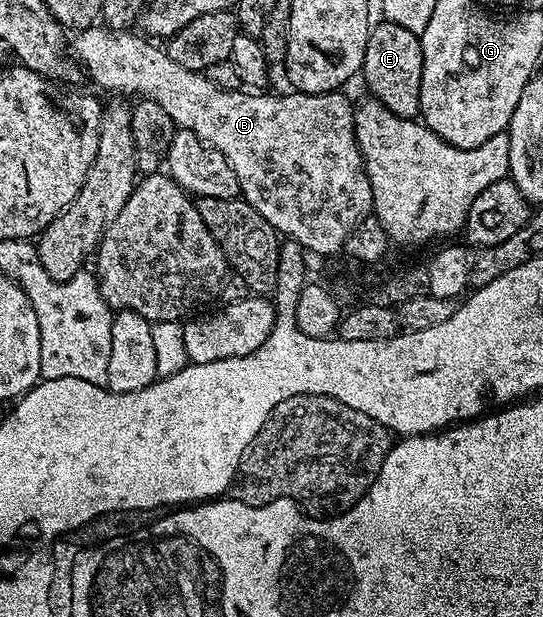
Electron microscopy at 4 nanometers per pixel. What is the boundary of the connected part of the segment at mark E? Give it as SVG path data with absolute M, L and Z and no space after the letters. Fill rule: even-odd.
M384 21L378 22L369 32L367 49L363 57L360 74L365 75L365 83L369 86L368 94L378 99L384 107L391 109L404 119L417 119L421 114L421 82L423 81L423 53L420 38L411 33L411 29L403 29L403 25L395 25Z

